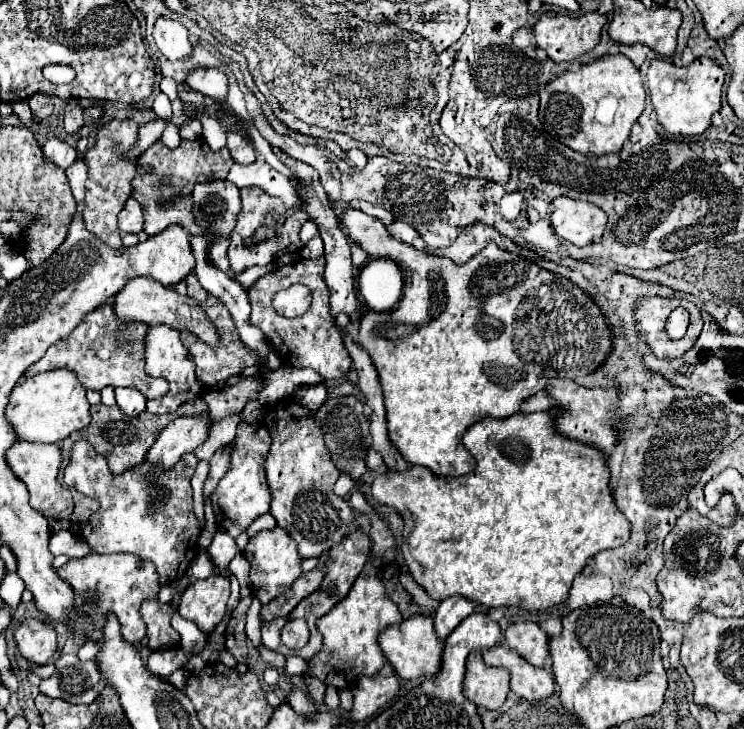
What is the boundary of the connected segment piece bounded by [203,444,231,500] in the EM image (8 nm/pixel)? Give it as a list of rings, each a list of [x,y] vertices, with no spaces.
[[[227,444],[225,448],[221,448],[221,450],[217,450],[215,454],[213,454],[213,458],[209,460],[209,476],[207,476],[207,480],[205,480],[205,500],[211,496],[211,492],[217,488],[217,482],[225,476],[225,472],[229,470],[229,456],[231,456],[231,450],[229,450],[231,446]]]

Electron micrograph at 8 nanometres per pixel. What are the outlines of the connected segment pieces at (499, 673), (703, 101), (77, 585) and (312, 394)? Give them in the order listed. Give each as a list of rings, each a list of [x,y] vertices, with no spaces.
[[[479,650],[467,658],[467,674],[463,680],[463,696],[481,708],[497,710],[509,692],[509,672],[505,668],[487,666]]]
[[[707,56],[697,58],[689,66],[677,66],[671,60],[663,60],[663,58],[651,60],[649,72],[647,72],[647,86],[649,86],[649,92],[651,92],[653,110],[657,112],[659,124],[673,136],[697,136],[697,134],[703,134],[711,126],[711,116],[721,108],[723,80],[725,80],[725,70],[721,66],[717,66]]]
[[[89,554],[85,558],[69,560],[57,570],[57,574],[61,576],[61,580],[73,586],[75,598],[79,602],[89,604],[93,596],[95,600],[91,604],[99,604],[99,614],[89,614],[89,618],[95,622],[95,632],[91,634],[91,640],[101,640],[101,622],[105,622],[107,614],[117,616],[121,624],[121,634],[129,644],[137,646],[145,638],[145,622],[139,614],[139,608],[145,598],[153,598],[159,592],[159,576],[153,562],[141,560],[135,554]]]
[[[317,384],[317,386],[311,386],[311,388],[301,388],[301,390],[295,390],[295,398],[301,400],[303,406],[307,406],[311,412],[317,412],[323,402],[325,402],[325,384]]]

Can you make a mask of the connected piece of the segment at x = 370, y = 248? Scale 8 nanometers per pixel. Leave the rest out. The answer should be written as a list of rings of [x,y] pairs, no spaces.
[[[347,208],[343,212],[343,226],[347,230],[347,236],[353,238],[369,256],[383,256],[383,258],[389,258],[389,260],[397,262],[397,266],[401,266],[403,274],[405,274],[405,286],[403,286],[401,302],[393,310],[389,310],[385,314],[367,312],[363,316],[363,322],[361,322],[361,328],[359,328],[359,340],[361,340],[361,346],[373,358],[375,368],[377,368],[379,378],[381,378],[383,396],[385,396],[385,408],[387,408],[387,422],[389,422],[389,438],[401,450],[401,454],[405,456],[405,460],[409,464],[427,466],[439,476],[455,476],[455,478],[459,478],[463,474],[469,474],[475,468],[475,460],[467,452],[467,448],[463,446],[463,440],[461,440],[469,426],[477,424],[479,420],[483,420],[485,417],[503,419],[511,416],[511,414],[517,414],[521,410],[521,404],[529,396],[537,394],[539,390],[545,390],[545,386],[547,386],[545,380],[557,378],[559,372],[575,372],[575,378],[589,376],[589,374],[597,372],[605,364],[609,354],[611,354],[611,348],[613,348],[611,324],[607,322],[607,316],[601,312],[601,308],[593,302],[593,298],[589,294],[585,294],[579,286],[575,286],[571,280],[567,280],[563,276],[557,276],[557,274],[541,268],[541,266],[537,266],[529,258],[521,258],[519,254],[501,250],[497,244],[489,242],[467,264],[455,266],[449,258],[437,258],[433,254],[415,250],[411,244],[403,244],[403,242],[391,238],[381,220],[377,220],[373,216],[367,216],[361,210]]]

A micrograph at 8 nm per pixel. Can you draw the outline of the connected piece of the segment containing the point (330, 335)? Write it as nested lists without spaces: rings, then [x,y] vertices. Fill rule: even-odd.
[[[297,258],[293,264],[281,266],[275,272],[257,278],[255,284],[247,292],[249,292],[249,300],[251,300],[251,324],[261,328],[263,334],[269,338],[269,342],[273,342],[273,348],[277,350],[281,362],[295,366],[295,368],[313,368],[325,380],[335,380],[335,378],[347,376],[347,372],[351,368],[351,358],[343,346],[341,332],[333,324],[331,314],[329,314],[329,288],[323,280],[323,268],[325,268],[323,258],[315,258],[315,260]],[[291,284],[309,286],[311,294],[313,294],[313,304],[307,310],[307,314],[289,320],[289,318],[279,316],[273,310],[271,298],[275,292],[279,292]]]

